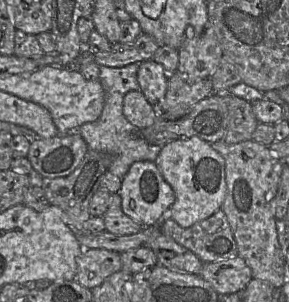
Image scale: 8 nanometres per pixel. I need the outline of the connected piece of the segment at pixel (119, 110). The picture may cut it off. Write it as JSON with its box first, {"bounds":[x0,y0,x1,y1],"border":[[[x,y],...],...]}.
{"bounds":[77,63,162,177],"border":[[[133,63],[122,67],[99,67],[99,81],[104,90],[104,107],[100,117],[86,124],[81,125],[77,132],[85,140],[88,149],[101,151],[113,155],[113,162],[108,171],[112,174],[123,177],[132,163],[141,160],[155,162],[162,146],[148,143],[139,135],[139,130],[131,124],[123,114],[124,96],[132,90],[139,90],[137,81],[139,63]]]}

